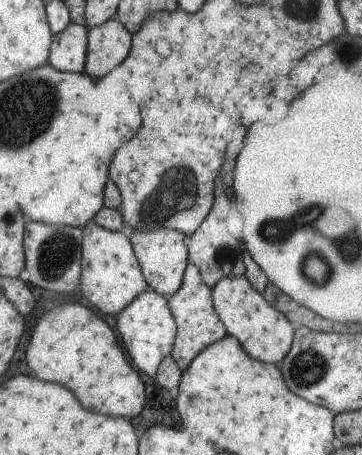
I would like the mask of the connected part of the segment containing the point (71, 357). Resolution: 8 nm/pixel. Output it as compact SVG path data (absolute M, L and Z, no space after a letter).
M64 303L44 313L34 333L30 333L25 359L28 373L42 381L68 385L94 413L132 420L146 405L146 387L132 365L128 365L120 345L116 345L114 331L84 303Z

